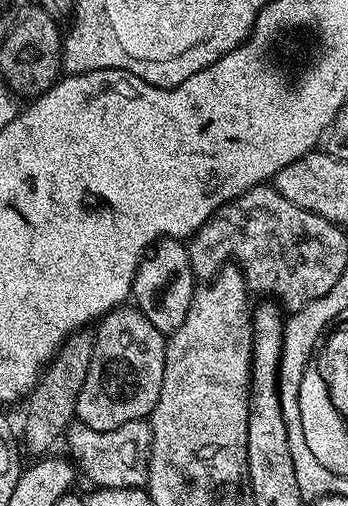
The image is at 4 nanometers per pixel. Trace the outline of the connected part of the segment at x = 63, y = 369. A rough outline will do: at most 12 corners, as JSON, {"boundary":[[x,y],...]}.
{"boundary":[[73,332],[27,397],[22,444],[40,458],[73,424],[93,333]]}

